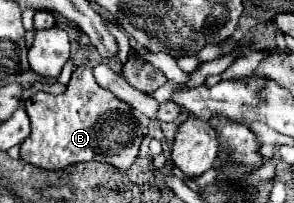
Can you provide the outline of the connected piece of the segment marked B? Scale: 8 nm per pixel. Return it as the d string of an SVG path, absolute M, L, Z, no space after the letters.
M86 65L76 67L62 95L40 91L28 99L26 113L30 117L32 131L20 145L20 157L34 167L64 169L80 161L96 159L118 169L128 169L142 143L142 133L130 113L130 105L102 89L94 79L92 69Z

